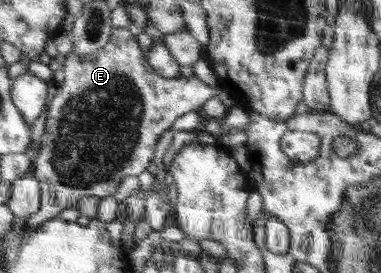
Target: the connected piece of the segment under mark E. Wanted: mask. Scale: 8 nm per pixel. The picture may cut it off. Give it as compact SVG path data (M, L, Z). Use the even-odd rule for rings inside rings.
M113 27L109 42L84 61L80 61L76 54L68 53L61 68L65 79L62 85L57 85L57 94L48 104L41 148L33 162L34 175L41 188L39 211L18 225L23 233L31 235L45 222L58 217L63 210L78 207L84 197L97 196L103 199L112 196L125 176L137 176L147 171L162 134L182 114L200 113L209 97L218 96L228 110L238 105L231 94L208 86L195 75L188 78L163 78L158 75L149 66L137 43L137 37L127 27Z

